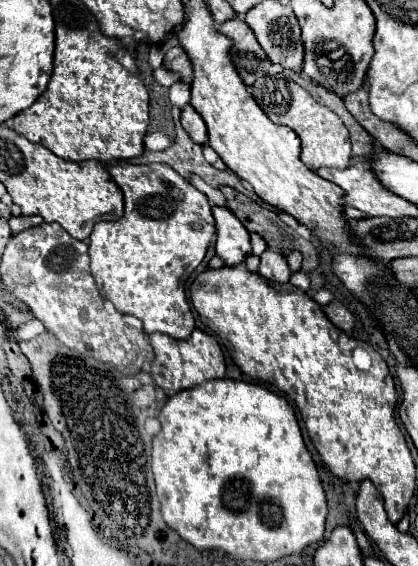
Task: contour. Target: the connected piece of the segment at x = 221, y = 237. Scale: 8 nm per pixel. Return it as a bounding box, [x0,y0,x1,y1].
[212,206,250,266]

